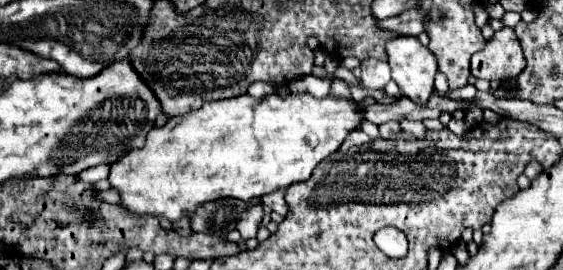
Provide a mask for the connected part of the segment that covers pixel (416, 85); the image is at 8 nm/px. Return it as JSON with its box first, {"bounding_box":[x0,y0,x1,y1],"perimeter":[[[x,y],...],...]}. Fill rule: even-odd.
{"bounding_box":[387,37,437,105],"perimeter":[[[397,37],[387,43],[387,55],[389,55],[389,65],[391,65],[391,77],[399,85],[401,93],[409,97],[417,105],[425,105],[429,97],[435,93],[435,73],[437,73],[437,61],[431,55],[427,47],[419,43],[417,37]]]}

